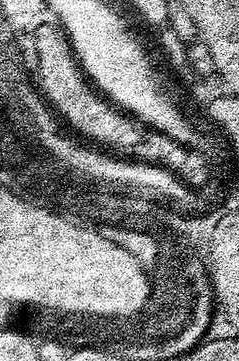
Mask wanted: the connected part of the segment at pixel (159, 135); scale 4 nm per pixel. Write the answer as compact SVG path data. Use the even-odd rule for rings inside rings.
M57 23L40 26L36 30L35 40L36 55L39 59L36 80L40 85L41 95L62 120L66 119L80 135L103 144L98 146L111 153L152 165L162 158L164 140L170 136L164 134L159 128L151 128L138 117L119 110L105 95L96 91L95 85L91 83L83 72L81 64L78 63L74 47L70 45L70 37Z

